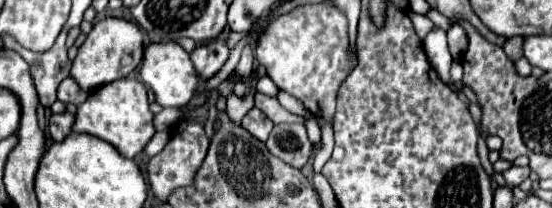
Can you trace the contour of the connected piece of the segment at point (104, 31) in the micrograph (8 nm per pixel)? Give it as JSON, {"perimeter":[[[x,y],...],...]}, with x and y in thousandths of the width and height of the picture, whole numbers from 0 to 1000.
{"perimeter":[[[190,82],[168,120],[154,207],[143,226],[143,255],[129,322],[129,370],[136,370],[136,389],[143,399],[147,428],[172,438],[183,409],[230,370],[255,303],[255,274],[259,274],[255,139],[241,101],[230,101],[230,91]]]}

